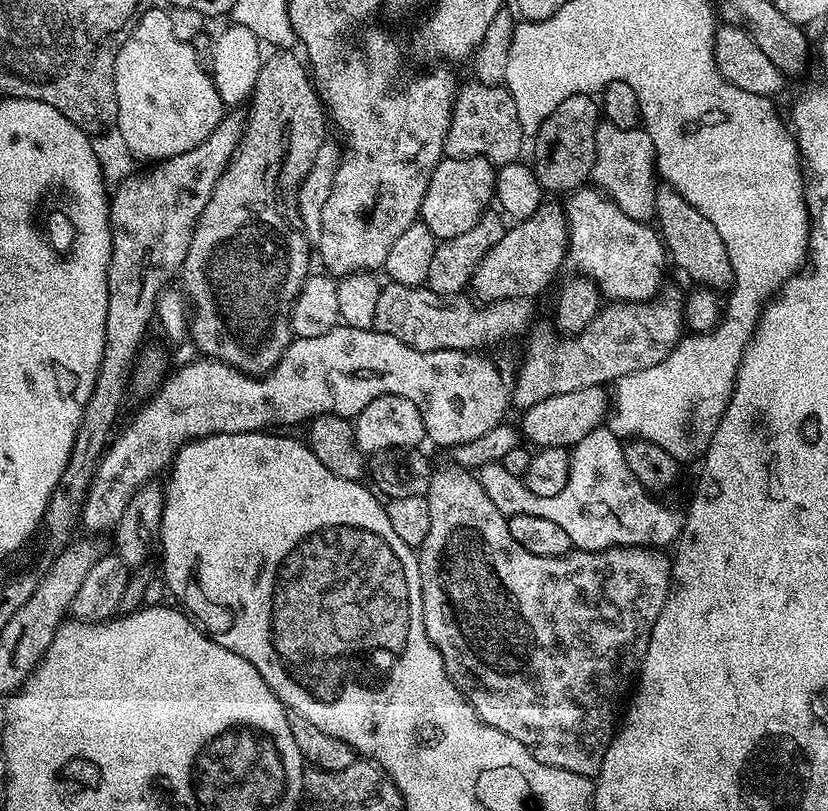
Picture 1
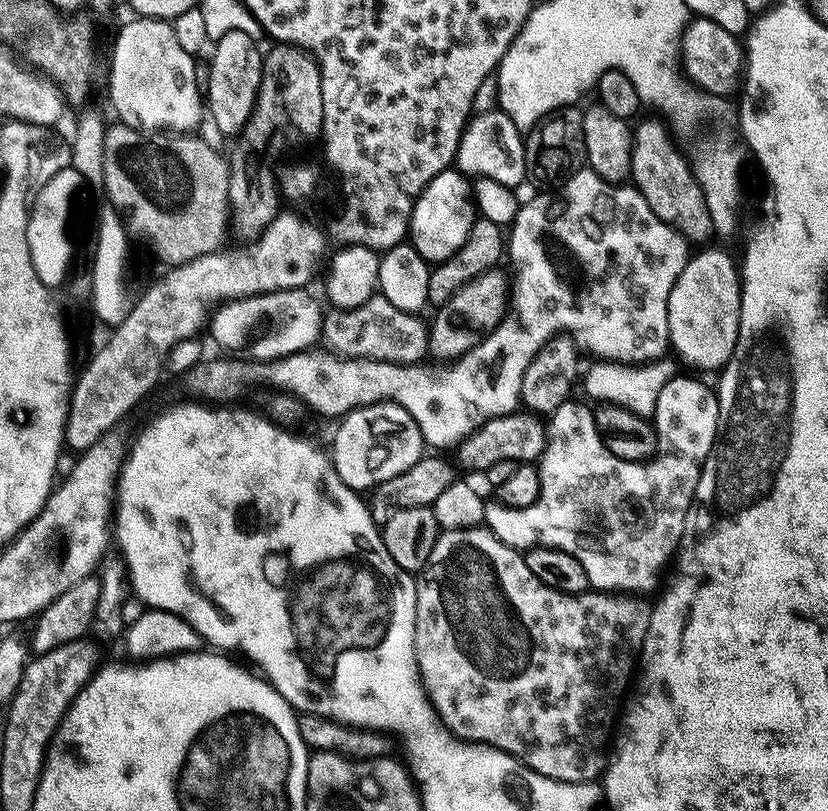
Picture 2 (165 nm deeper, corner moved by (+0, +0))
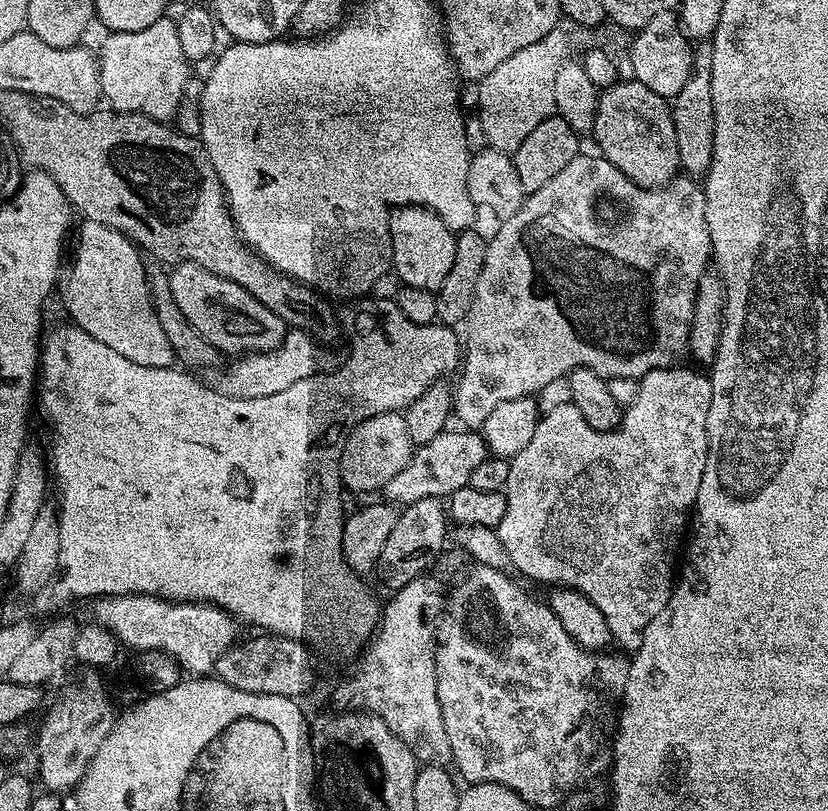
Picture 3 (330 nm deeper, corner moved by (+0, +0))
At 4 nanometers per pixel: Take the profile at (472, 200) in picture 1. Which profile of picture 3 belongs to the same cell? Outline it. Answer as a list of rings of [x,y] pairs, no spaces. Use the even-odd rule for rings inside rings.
[[[417,204],[394,208],[388,214],[388,235],[390,237],[390,264],[400,275],[401,285],[435,293],[450,266],[454,262],[454,246],[457,233],[442,222],[437,212]]]

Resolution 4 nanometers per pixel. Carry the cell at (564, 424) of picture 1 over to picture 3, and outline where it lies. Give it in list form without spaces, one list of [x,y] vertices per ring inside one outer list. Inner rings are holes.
[[[445,430],[438,434],[438,438],[432,438],[430,442],[419,445],[413,451],[406,466],[402,466],[402,470],[398,470],[398,474],[394,474],[394,478],[390,478],[390,482],[384,484],[382,495],[385,496],[385,501],[393,505],[407,506],[414,502],[422,502],[422,498],[448,498],[458,489],[468,487],[470,474],[474,474],[474,469],[490,455],[488,444],[479,431],[452,431]]]

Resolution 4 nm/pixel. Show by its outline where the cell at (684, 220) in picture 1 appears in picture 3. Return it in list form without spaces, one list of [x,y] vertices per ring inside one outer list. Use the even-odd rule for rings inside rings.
[[[631,78],[600,92],[591,135],[600,143],[599,155],[622,170],[639,188],[662,188],[681,171],[669,101]]]

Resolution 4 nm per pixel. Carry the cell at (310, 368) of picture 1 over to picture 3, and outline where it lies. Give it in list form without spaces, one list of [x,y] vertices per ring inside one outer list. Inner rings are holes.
[[[581,154],[574,158],[574,162],[570,162],[570,166],[565,166],[562,174],[554,174],[554,178],[550,178],[550,182],[546,182],[546,186],[542,186],[538,190],[527,193],[524,198],[524,205],[519,208],[515,214],[508,220],[503,221],[499,225],[500,229],[496,232],[496,237],[493,240],[487,241],[488,249],[486,250],[486,262],[482,266],[482,278],[478,278],[478,290],[474,294],[474,302],[472,303],[472,313],[469,314],[466,321],[466,329],[468,328],[468,344],[466,340],[466,351],[462,356],[462,371],[459,373],[460,385],[454,388],[454,416],[461,420],[463,427],[468,430],[476,430],[484,425],[486,417],[493,412],[494,406],[498,406],[501,402],[510,402],[510,398],[518,398],[519,396],[532,396],[539,393],[542,388],[547,386],[559,376],[567,376],[574,368],[589,368],[595,372],[599,372],[605,378],[617,376],[618,378],[630,378],[631,380],[642,378],[650,370],[658,370],[659,368],[671,368],[679,365],[680,360],[685,358],[689,351],[688,336],[691,334],[692,315],[695,312],[695,298],[698,290],[699,280],[704,275],[709,267],[710,261],[713,259],[712,243],[710,242],[710,230],[706,222],[706,202],[704,201],[704,189],[691,176],[680,174],[676,179],[671,180],[669,184],[662,188],[639,188],[634,181],[626,178],[626,174],[622,174],[622,170],[618,170],[614,165],[605,160],[599,154],[587,156]]]

